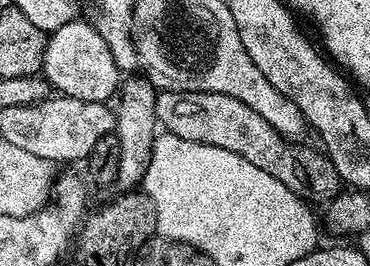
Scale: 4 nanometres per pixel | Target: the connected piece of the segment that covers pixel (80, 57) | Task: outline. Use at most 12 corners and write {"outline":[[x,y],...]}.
{"outline":[[88,19],[58,27],[42,76],[57,94],[111,102],[122,74]]}

